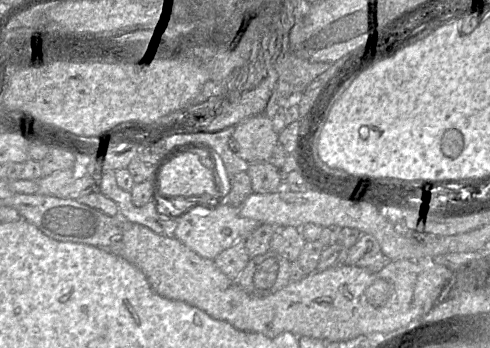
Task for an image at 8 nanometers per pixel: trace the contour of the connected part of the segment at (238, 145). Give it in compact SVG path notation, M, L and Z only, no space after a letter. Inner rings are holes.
M260 113L236 125L229 147L237 156L250 163L269 162L279 143L272 119Z

